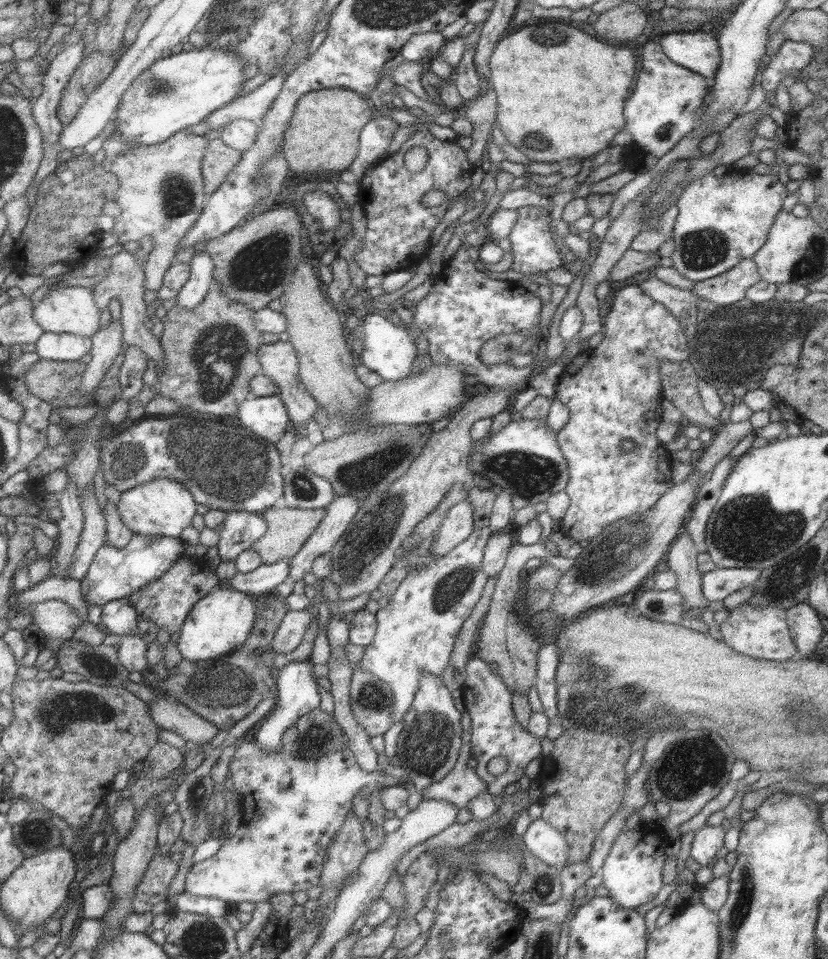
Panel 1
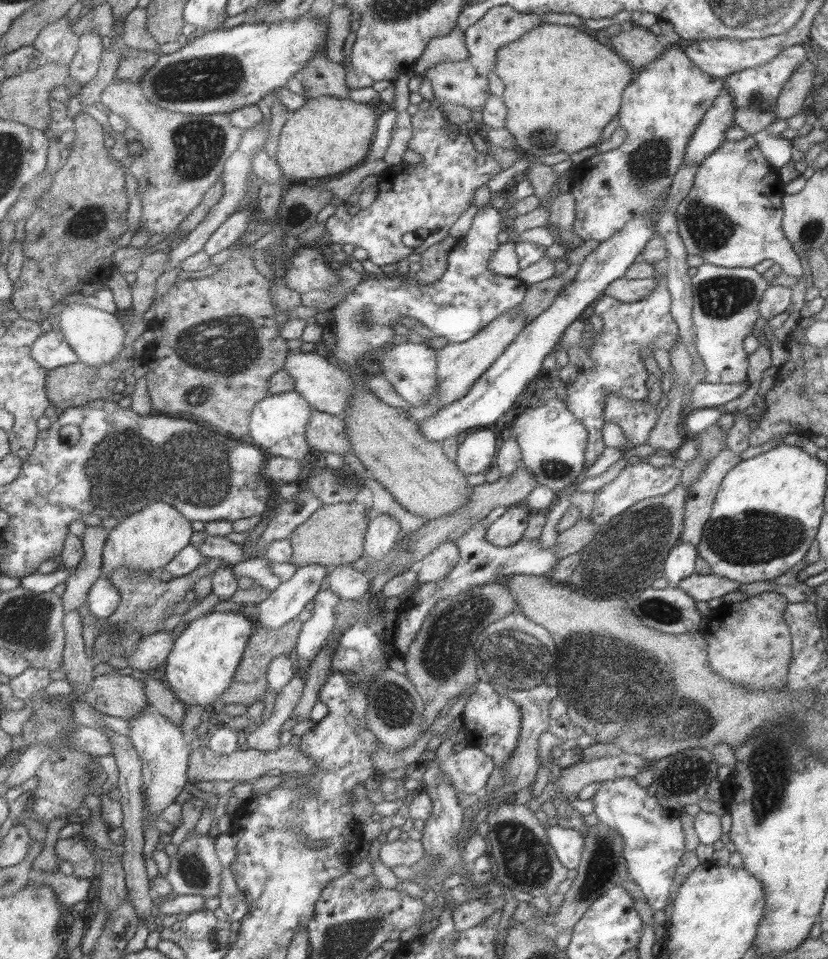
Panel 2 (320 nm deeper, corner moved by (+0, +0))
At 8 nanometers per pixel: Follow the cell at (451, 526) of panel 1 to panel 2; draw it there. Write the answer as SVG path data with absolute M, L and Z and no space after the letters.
M453 541L440 543L428 556L420 561L417 580L423 582L439 582L451 573L451 568L459 561L458 548Z

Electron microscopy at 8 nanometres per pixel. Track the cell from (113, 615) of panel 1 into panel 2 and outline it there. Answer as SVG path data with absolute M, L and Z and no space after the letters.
M97 578L89 587L86 603L92 616L104 619L115 610L119 599L119 593L109 579Z

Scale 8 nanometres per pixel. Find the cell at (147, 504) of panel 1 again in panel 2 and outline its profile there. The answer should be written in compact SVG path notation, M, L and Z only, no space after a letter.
M153 502L139 512L118 520L117 526L108 532L101 552L100 578L109 579L109 575L119 567L129 571L141 569L147 575L151 573L157 576L159 569L163 569L179 551L189 545L193 532L191 522L177 513L175 508L163 502Z

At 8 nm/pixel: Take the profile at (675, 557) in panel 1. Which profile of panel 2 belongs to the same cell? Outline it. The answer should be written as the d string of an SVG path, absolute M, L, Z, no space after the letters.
M721 449L703 468L693 484L687 488L685 496L684 520L679 542L687 542L697 548L703 526L707 523L724 474L739 464L739 453Z

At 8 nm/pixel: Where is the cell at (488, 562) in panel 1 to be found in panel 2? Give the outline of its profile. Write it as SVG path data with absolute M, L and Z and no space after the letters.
M524 504L509 506L486 529L485 540L494 546L511 546L522 539L530 512Z

